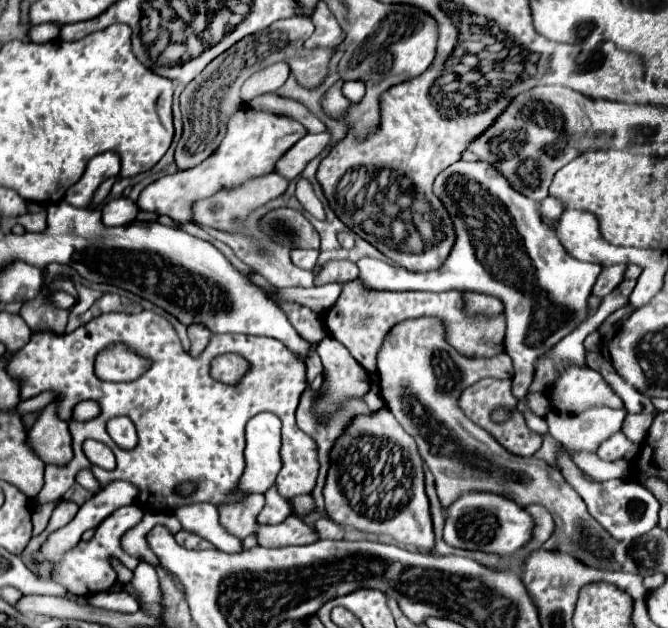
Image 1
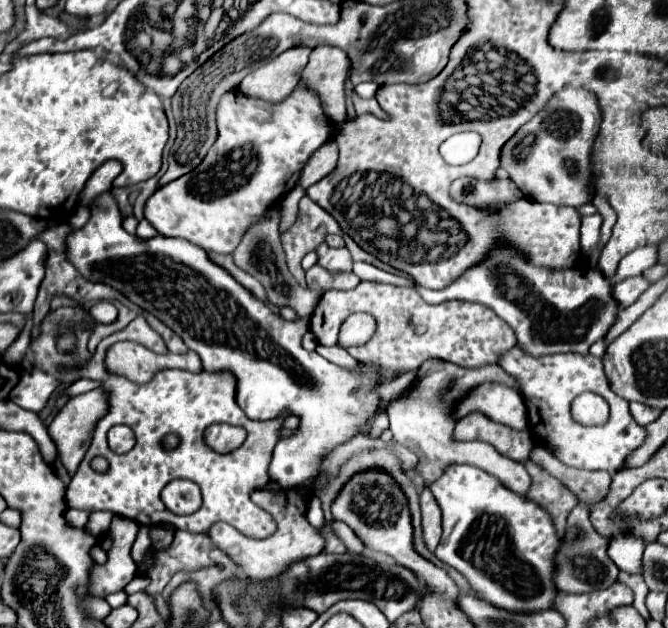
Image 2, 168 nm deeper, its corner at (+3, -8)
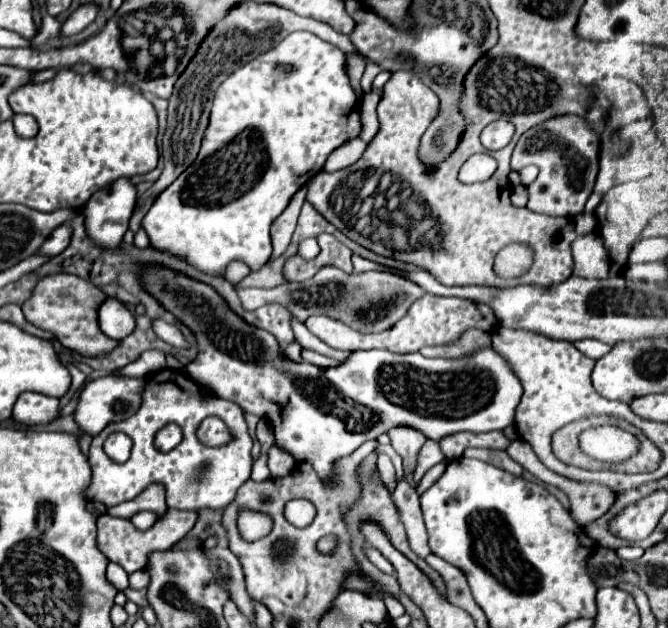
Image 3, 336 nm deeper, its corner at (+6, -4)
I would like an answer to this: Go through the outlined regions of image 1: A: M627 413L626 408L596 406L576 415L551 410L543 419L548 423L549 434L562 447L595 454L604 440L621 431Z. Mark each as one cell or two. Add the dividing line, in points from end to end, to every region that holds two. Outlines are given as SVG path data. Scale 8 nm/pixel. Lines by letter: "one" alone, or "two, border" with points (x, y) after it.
A: one

